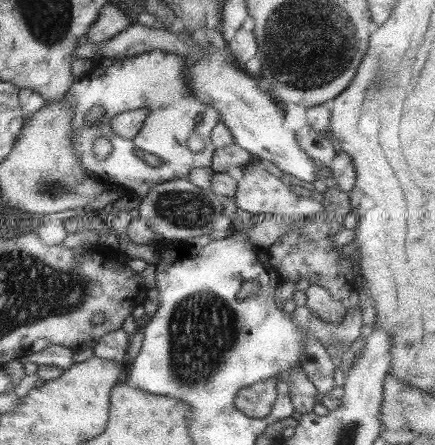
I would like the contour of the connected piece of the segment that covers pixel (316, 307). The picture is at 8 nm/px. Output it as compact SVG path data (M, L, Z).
M310 285L304 290L304 293L307 298L304 306L309 309L311 314L318 317L321 323L335 325L342 323L342 317L346 314L345 308L323 287Z

